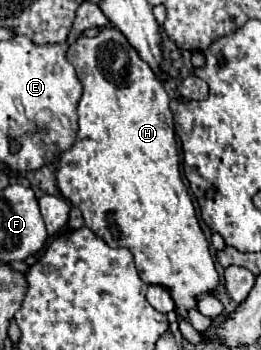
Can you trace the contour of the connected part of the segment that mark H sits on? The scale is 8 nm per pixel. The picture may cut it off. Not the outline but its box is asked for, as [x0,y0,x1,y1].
[54,26,220,318]

